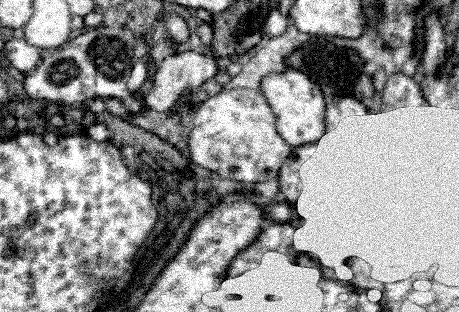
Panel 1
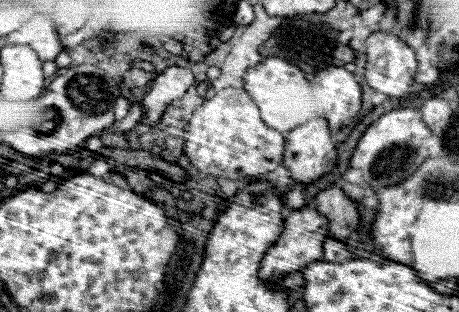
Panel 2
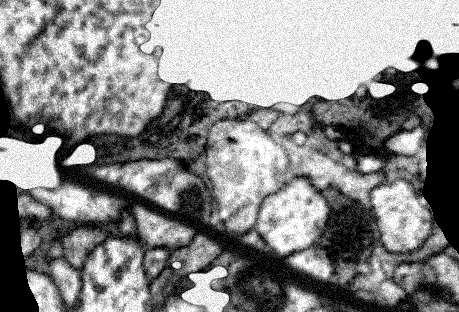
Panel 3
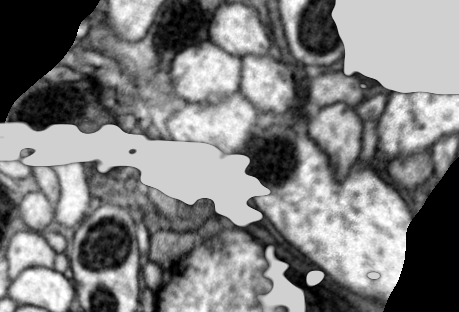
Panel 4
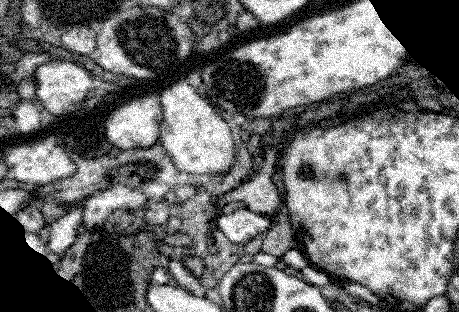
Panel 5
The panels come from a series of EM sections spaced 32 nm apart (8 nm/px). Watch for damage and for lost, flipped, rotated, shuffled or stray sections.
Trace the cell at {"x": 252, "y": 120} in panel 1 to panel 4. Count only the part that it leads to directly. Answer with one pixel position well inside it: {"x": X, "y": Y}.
{"x": 210, "y": 137}

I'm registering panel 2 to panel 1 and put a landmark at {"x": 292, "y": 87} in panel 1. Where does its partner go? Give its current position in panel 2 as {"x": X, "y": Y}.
{"x": 269, "y": 76}

